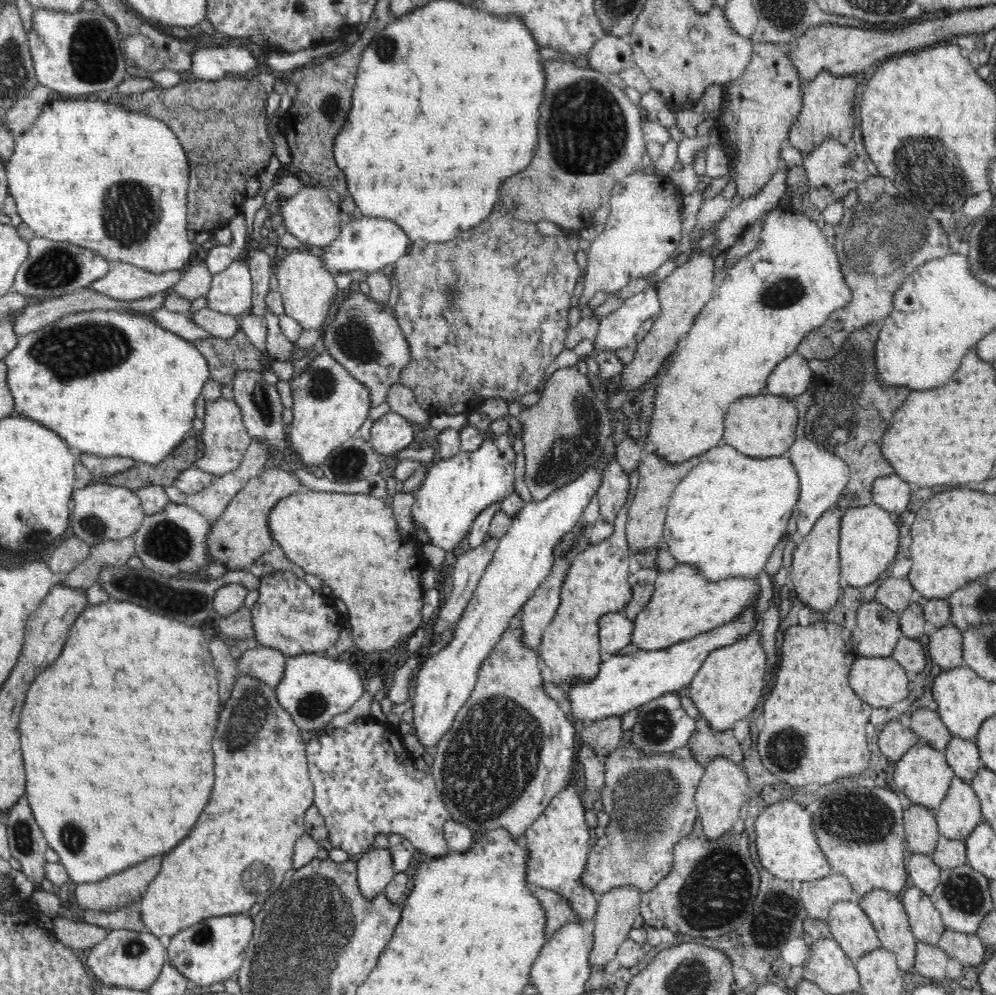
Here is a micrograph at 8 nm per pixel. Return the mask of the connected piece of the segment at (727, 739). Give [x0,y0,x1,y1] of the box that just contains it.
[688,718,744,766]

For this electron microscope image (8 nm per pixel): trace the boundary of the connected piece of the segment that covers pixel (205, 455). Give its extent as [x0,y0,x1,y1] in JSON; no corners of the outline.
[194,397,252,478]

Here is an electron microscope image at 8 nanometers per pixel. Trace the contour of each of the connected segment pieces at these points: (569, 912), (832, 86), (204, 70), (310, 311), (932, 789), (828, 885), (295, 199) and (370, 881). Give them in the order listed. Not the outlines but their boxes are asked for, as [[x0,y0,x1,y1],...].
[[532,887,574,943],[788,70,861,155],[191,44,261,81],[275,248,338,330],[892,743,954,810],[799,872,860,921],[283,188,341,247],[356,847,395,899]]

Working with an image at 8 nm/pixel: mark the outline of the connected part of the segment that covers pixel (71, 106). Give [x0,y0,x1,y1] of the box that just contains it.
[5,97,192,274]

